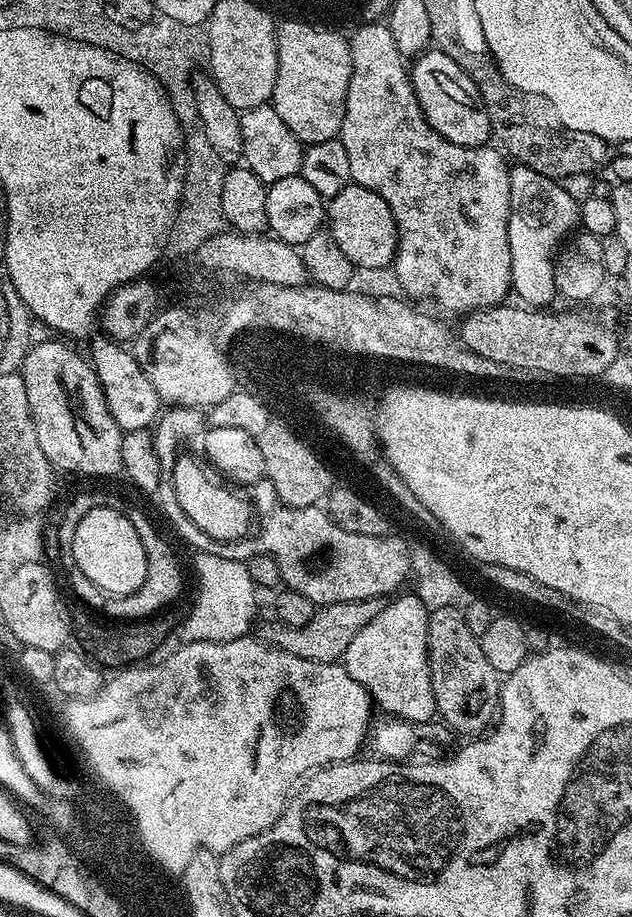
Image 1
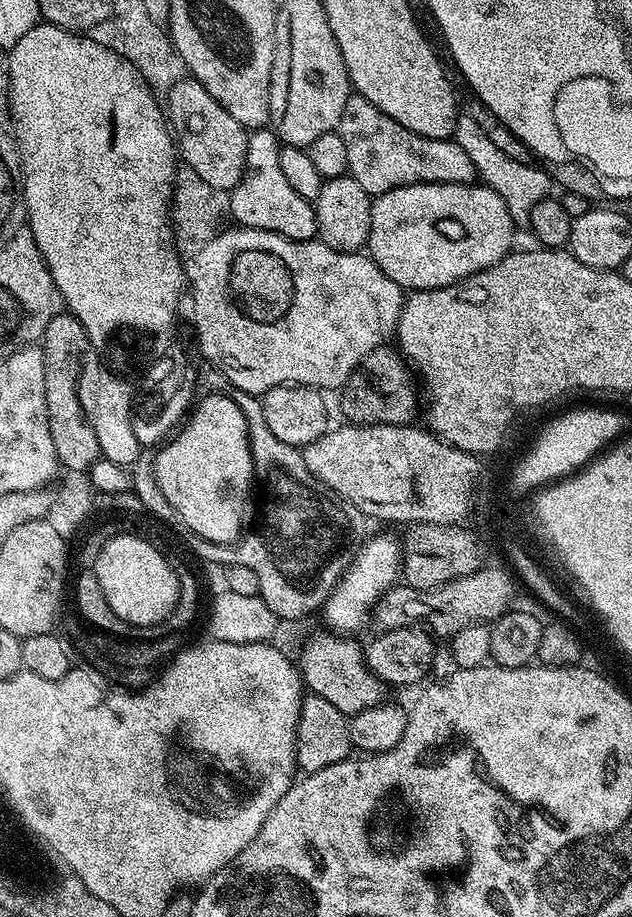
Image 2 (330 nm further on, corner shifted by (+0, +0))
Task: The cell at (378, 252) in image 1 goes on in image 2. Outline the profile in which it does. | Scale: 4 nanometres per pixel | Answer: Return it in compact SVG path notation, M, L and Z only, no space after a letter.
M473 182L470 184L407 184L398 190L390 190L386 194L375 197L370 210L370 234L366 245L367 255L372 257L372 261L380 267L382 274L405 290L423 290L426 288L445 288L451 284L457 284L460 280L465 280L468 276L473 276L476 272L486 270L503 260L509 252L513 251L512 231L514 225L510 218L510 210L506 210L506 202L494 194L494 190L487 188L485 184Z

